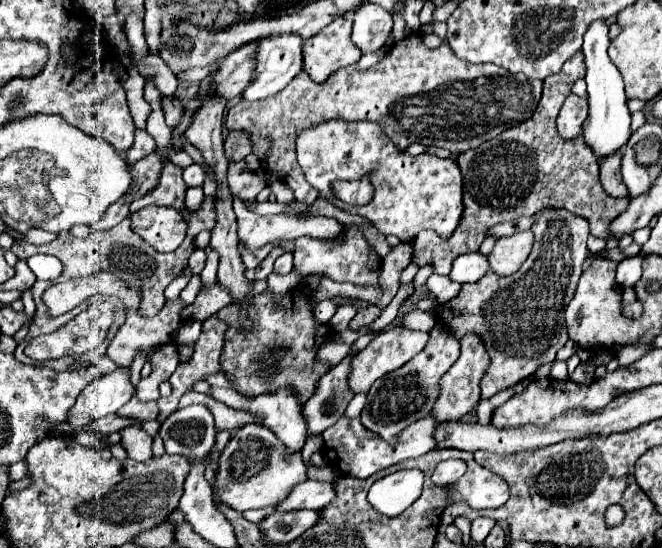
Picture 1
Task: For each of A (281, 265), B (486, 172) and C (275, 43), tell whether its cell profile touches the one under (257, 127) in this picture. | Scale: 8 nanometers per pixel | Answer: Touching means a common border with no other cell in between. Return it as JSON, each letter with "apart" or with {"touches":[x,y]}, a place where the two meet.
{"A":"apart","B":{"touches":[507,127]},"C":{"touches":[272,94]}}

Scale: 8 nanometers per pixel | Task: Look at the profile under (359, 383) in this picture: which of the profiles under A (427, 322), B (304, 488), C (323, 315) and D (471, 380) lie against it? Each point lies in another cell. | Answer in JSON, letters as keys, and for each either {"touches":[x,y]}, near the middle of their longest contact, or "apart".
{"A":{"touches":[415,330]},"B":"apart","C":"apart","D":"apart"}

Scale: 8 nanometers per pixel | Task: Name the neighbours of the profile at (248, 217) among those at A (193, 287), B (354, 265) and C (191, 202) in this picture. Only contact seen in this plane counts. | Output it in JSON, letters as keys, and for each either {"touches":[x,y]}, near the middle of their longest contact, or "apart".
{"A":"apart","B":{"touches":[324,241]},"C":"apart"}

